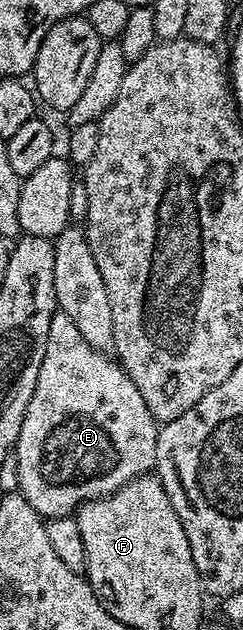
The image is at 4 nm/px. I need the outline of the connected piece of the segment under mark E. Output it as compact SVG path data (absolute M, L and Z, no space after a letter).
M55 313L52 325L48 325L48 345L44 345L40 377L36 377L36 389L32 393L32 401L28 401L18 434L17 490L26 498L28 505L32 505L32 509L46 519L73 516L86 500L108 497L128 485L128 481L147 474L153 468L159 426L148 405L144 405L140 389L132 385L121 363L105 350L88 345L80 329L72 325L72 317Z

